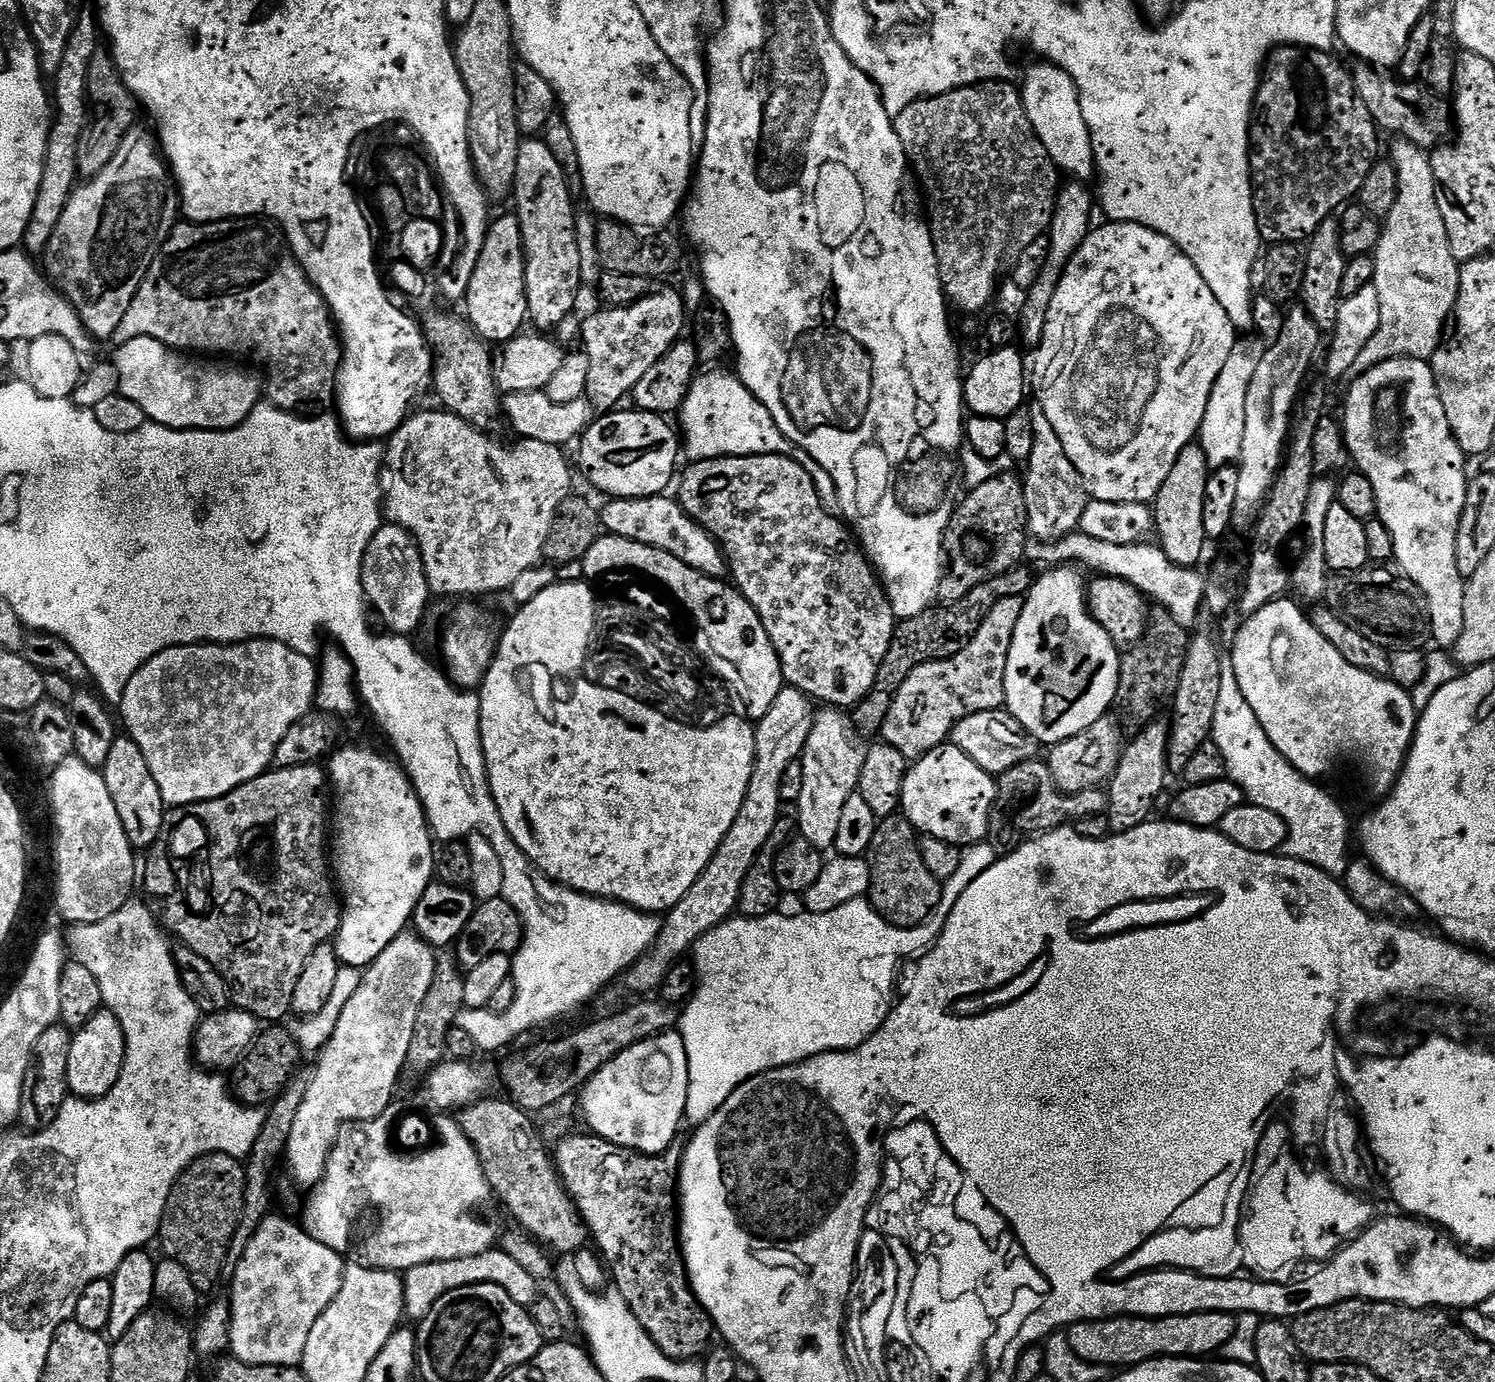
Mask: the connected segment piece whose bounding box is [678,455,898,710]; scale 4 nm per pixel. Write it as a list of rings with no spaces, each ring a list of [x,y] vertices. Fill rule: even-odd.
[[[719,456],[713,460],[698,460],[687,465],[689,468],[685,470],[684,477],[683,472],[679,477],[680,480],[680,493],[678,493],[678,499],[680,505],[686,510],[686,514],[692,520],[696,520],[704,529],[709,532],[710,535],[720,544],[720,547],[724,549],[724,558],[728,562],[728,572],[730,573],[730,580],[735,587],[739,588],[740,592],[748,599],[750,606],[754,606],[754,610],[758,614],[758,618],[762,618],[762,626],[766,626],[766,634],[770,634],[770,642],[774,646],[774,650],[778,654],[780,659],[780,665],[782,666],[782,674],[785,681],[791,687],[796,688],[799,692],[803,692],[805,696],[811,698],[813,701],[819,702],[824,706],[835,706],[841,710],[851,710],[872,691],[874,682],[878,678],[878,666],[882,666],[882,662],[886,658],[886,650],[890,650],[890,642],[893,636],[896,634],[897,618],[894,614],[894,610],[890,606],[888,601],[888,595],[884,592],[884,585],[880,583],[880,578],[876,574],[876,569],[873,568],[871,560],[864,555],[855,535],[850,531],[849,525],[845,523],[839,515],[831,516],[830,513],[824,509],[824,504],[820,501],[822,496],[821,489],[817,488],[814,478],[810,478],[810,474],[806,474],[806,470],[802,470],[799,459],[792,456]]]

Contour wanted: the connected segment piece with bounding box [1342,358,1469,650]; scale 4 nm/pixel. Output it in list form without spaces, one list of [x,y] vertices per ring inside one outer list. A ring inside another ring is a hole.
[[[1387,360],[1369,372],[1355,377],[1348,401],[1344,404],[1342,427],[1351,463],[1374,486],[1376,516],[1394,538],[1394,560],[1399,571],[1408,576],[1428,603],[1432,631],[1430,640],[1437,649],[1455,649],[1464,629],[1464,585],[1466,577],[1458,574],[1458,526],[1464,523],[1468,493],[1468,469],[1464,451],[1458,446],[1446,422],[1446,410],[1438,398],[1432,365],[1427,360]]]

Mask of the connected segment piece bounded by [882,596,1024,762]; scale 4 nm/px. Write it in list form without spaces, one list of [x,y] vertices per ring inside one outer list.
[[[1023,596],[1002,598],[986,614],[982,626],[978,626],[978,634],[974,634],[972,641],[961,652],[945,660],[935,660],[929,664],[918,666],[902,682],[902,690],[894,698],[890,712],[886,714],[886,722],[882,729],[883,743],[894,746],[903,754],[905,760],[915,762],[930,750],[939,748],[951,737],[954,726],[962,722],[962,718],[970,718],[979,712],[1004,708],[1004,683],[1006,682],[1006,662],[1010,658],[1010,642],[1014,642],[1014,629],[1018,627],[1018,618],[1022,618]]]

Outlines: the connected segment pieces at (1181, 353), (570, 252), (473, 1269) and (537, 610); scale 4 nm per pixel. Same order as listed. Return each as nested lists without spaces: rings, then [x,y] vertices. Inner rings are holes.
[[[1104,222],[1101,228],[1096,226],[1089,231],[1082,246],[1074,253],[1072,261],[1066,266],[1066,270],[1058,282],[1058,290],[1054,290],[1054,302],[1050,302],[1050,310],[1046,314],[1046,330],[1042,334],[1040,347],[1035,349],[1034,359],[1040,364],[1046,364],[1050,354],[1064,354],[1064,350],[1066,350],[1066,356],[1072,360],[1070,362],[1070,366],[1072,366],[1070,380],[1066,384],[1068,386],[1068,392],[1066,392],[1068,406],[1066,406],[1066,412],[1056,412],[1054,428],[1064,428],[1064,437],[1062,434],[1058,434],[1058,438],[1062,438],[1064,449],[1066,449],[1066,444],[1072,444],[1070,462],[1076,464],[1078,474],[1084,481],[1085,489],[1090,490],[1091,499],[1102,502],[1138,502],[1139,504],[1155,501],[1162,482],[1166,482],[1174,462],[1178,462],[1178,454],[1182,454],[1186,445],[1197,439],[1202,426],[1202,414],[1206,414],[1206,402],[1210,402],[1210,390],[1214,390],[1214,386],[1218,382],[1218,374],[1222,374],[1229,367],[1230,354],[1237,351],[1236,328],[1238,328],[1237,321],[1232,320],[1230,314],[1226,314],[1226,310],[1222,310],[1222,302],[1218,302],[1218,298],[1214,298],[1210,286],[1206,286],[1202,274],[1198,274],[1194,262],[1190,262],[1190,258],[1186,258],[1186,254],[1182,254],[1174,246],[1174,242],[1170,242],[1162,234],[1158,234],[1141,224],[1118,224],[1115,222]],[[1152,248],[1160,248],[1160,252],[1164,252],[1164,256],[1156,256],[1156,260],[1148,260],[1148,252],[1152,252]],[[1066,420],[1074,420],[1078,428],[1072,428],[1072,424],[1062,424]],[[1130,444],[1132,444],[1130,454],[1136,456],[1130,460],[1136,462],[1136,468],[1140,468],[1140,474],[1144,476],[1144,480],[1152,484],[1152,492],[1144,492],[1134,482],[1130,468],[1124,462],[1122,450],[1126,450]]]
[[[528,138],[520,145],[516,167],[515,200],[514,215],[520,220],[524,243],[524,281],[526,282],[528,320],[533,329],[552,330],[577,311],[576,299],[580,296],[580,288],[582,289],[580,279],[582,258],[578,254],[578,238],[576,237],[577,205],[570,196],[570,190],[567,189],[562,166],[558,164],[547,142],[542,138]]]
[[[499,1250],[474,1254],[470,1258],[454,1258],[446,1262],[430,1262],[422,1266],[414,1266],[409,1272],[403,1273],[404,1281],[404,1310],[407,1319],[419,1322],[430,1314],[434,1302],[442,1298],[442,1294],[450,1294],[450,1290],[462,1290],[462,1286],[474,1286],[475,1284],[493,1284],[502,1286],[514,1298],[514,1302],[531,1306],[538,1295],[538,1286],[510,1254]]]
[[[557,582],[550,585],[548,589],[542,590],[532,601],[519,605],[518,612],[520,613],[509,622],[508,629],[505,632],[503,629],[502,635],[498,640],[496,657],[493,658],[487,674],[484,675],[484,683],[478,689],[480,697],[480,741],[484,747],[484,765],[488,771],[488,788],[492,791],[494,802],[502,814],[502,822],[506,826],[506,830],[543,875],[547,876],[550,880],[563,884],[565,888],[572,888],[576,892],[585,892],[587,896],[598,896],[602,900],[615,900],[616,903],[627,904],[628,907],[636,908],[639,912],[650,912],[653,914],[667,914],[671,912],[674,906],[678,906],[678,902],[682,902],[682,898],[686,898],[686,890],[690,890],[690,886],[694,886],[694,882],[698,882],[702,870],[706,870],[710,858],[714,858],[722,838],[726,838],[730,826],[734,826],[734,818],[738,818],[738,810],[742,810],[742,802],[746,798],[746,790],[750,786],[750,774],[756,761],[755,727],[751,723],[736,724],[736,720],[728,720],[728,724],[720,724],[720,728],[712,728],[712,732],[684,732],[684,728],[676,728],[676,724],[668,724],[668,720],[664,720],[663,717],[656,715],[656,713],[648,711],[648,708],[643,708],[640,704],[632,704],[632,700],[624,700],[624,696],[612,696],[612,692],[600,692],[600,688],[588,688],[588,684],[580,684],[580,692],[576,692],[576,700],[572,700],[572,704],[568,704],[568,708],[564,708],[564,704],[560,704],[560,708],[556,708],[556,712],[560,712],[560,716],[548,716],[548,720],[544,720],[544,716],[540,716],[540,696],[520,696],[520,684],[516,684],[516,680],[520,680],[520,668],[524,668],[524,664],[528,664],[528,660],[536,660],[536,656],[532,656],[532,652],[528,652],[528,648],[532,648],[532,644],[536,644],[536,640],[532,640],[532,636],[536,636],[536,628],[552,628],[552,624],[556,624],[556,628],[560,628],[560,624],[568,624],[568,620],[594,619],[592,616],[592,596],[588,596],[588,592],[584,592],[584,582],[579,584],[562,584]]]

